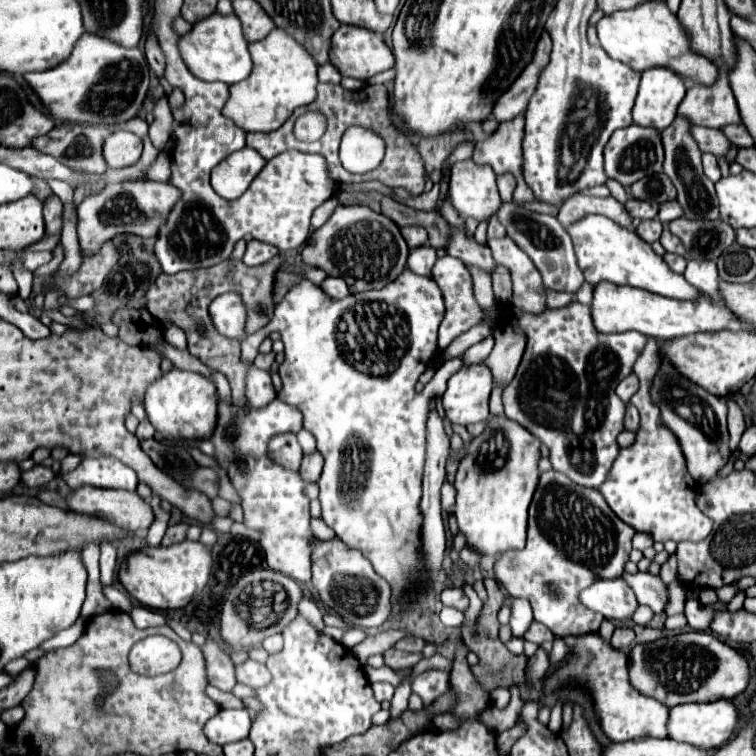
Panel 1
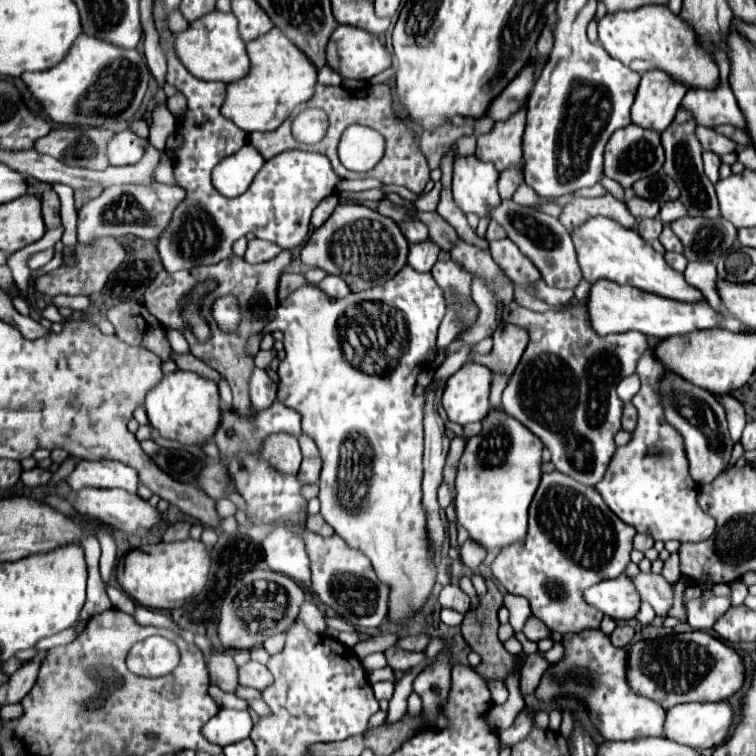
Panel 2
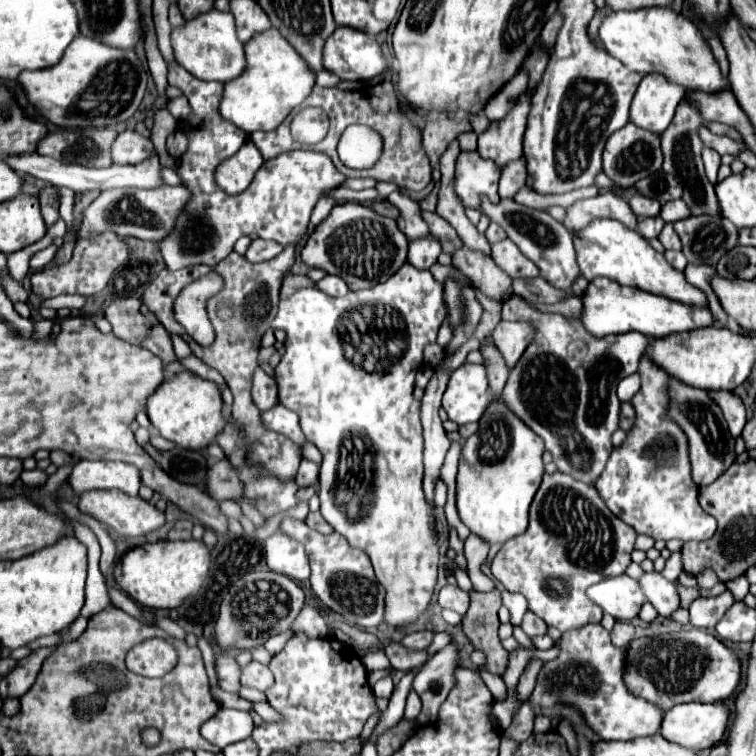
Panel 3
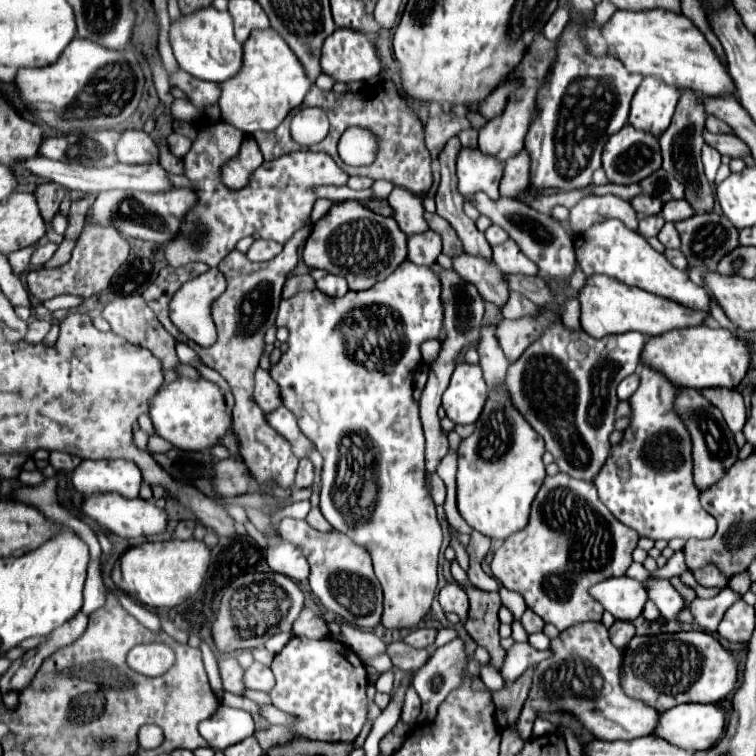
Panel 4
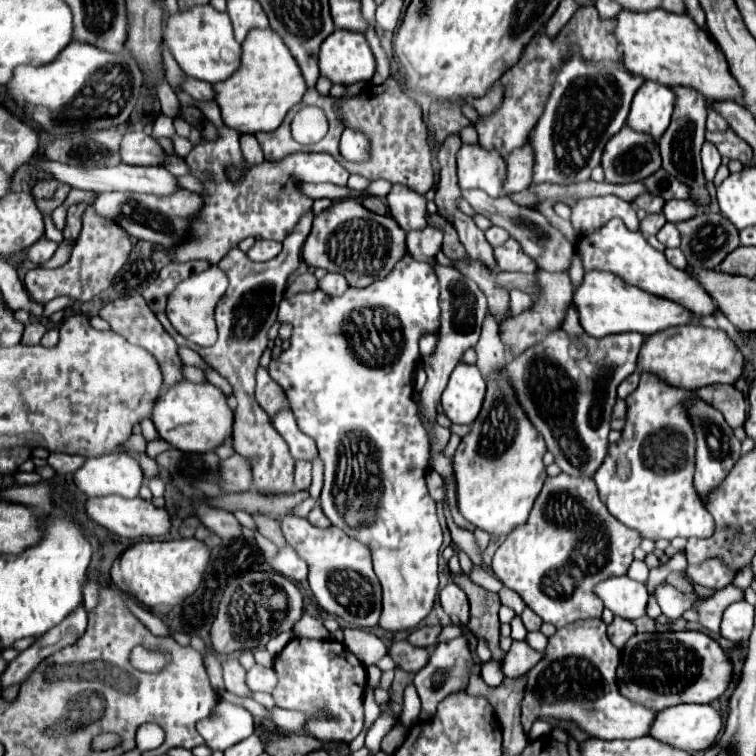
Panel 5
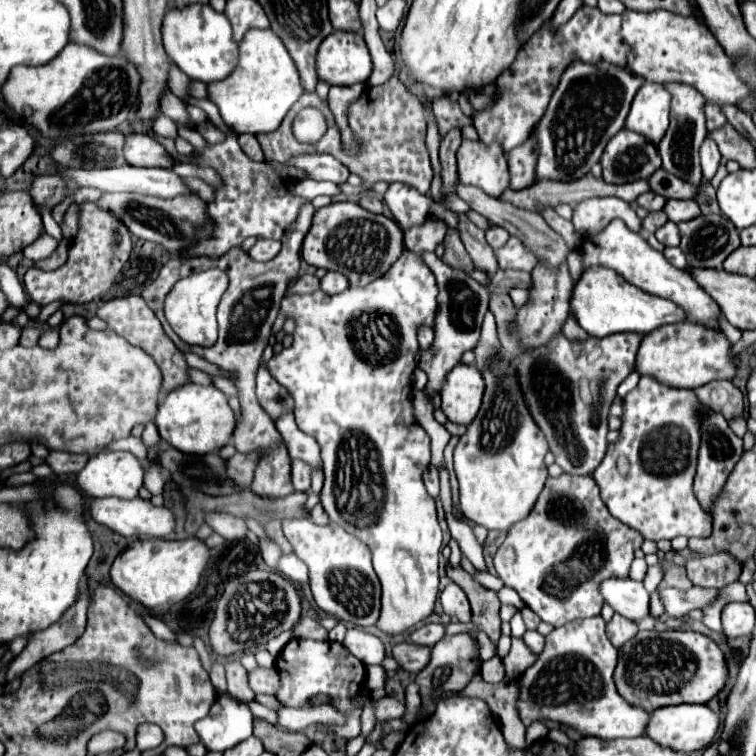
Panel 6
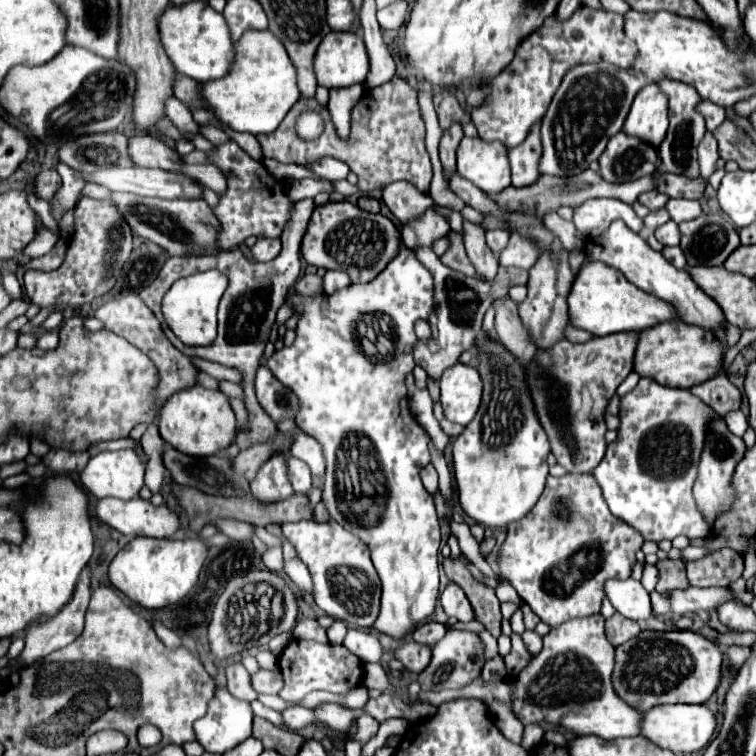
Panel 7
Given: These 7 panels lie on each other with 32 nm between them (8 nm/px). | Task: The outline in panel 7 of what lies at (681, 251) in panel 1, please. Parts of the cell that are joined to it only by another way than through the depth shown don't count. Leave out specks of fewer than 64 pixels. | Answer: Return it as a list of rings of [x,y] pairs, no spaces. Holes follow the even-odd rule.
[[[666,222],[664,226],[660,226],[656,230],[656,240],[662,242],[664,246],[678,246],[680,244],[680,232],[678,232],[678,224],[676,222]]]

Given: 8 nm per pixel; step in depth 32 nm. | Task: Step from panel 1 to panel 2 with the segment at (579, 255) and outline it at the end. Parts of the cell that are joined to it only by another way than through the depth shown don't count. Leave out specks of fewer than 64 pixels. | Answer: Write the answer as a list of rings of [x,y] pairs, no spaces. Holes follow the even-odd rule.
[[[596,216],[572,228],[570,234],[572,234],[572,242],[578,254],[578,264],[582,268],[584,280],[588,280],[590,284],[598,280],[612,280],[618,284],[630,284],[640,290],[646,290],[664,298],[682,300],[682,302],[698,302],[700,298],[704,298],[702,292],[686,284],[684,274],[674,272],[666,264],[664,256],[654,252],[654,248],[648,242],[644,242],[636,230],[628,230],[610,218]]]

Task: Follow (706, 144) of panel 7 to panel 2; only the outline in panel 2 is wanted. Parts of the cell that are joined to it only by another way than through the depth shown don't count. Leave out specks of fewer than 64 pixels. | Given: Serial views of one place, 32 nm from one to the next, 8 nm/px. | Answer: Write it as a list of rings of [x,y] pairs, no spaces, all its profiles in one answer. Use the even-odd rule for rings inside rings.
[[[704,152],[702,158],[704,158],[704,172],[706,172],[706,176],[710,178],[710,182],[716,184],[718,178],[720,178],[720,172],[718,172],[720,156],[716,156],[716,154],[712,154],[712,152]]]

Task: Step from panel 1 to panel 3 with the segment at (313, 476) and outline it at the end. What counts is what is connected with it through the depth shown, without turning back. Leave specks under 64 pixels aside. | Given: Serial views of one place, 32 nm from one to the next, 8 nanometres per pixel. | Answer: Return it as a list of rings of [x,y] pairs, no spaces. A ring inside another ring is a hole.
[[[302,460],[300,464],[300,470],[296,474],[296,482],[298,486],[310,486],[310,484],[318,484],[318,472],[320,472],[320,466],[314,464],[312,460]]]

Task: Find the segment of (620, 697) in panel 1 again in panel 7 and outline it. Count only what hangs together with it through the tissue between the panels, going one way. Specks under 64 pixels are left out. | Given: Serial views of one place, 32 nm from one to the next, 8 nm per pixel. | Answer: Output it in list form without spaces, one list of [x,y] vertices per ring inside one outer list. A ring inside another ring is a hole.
[[[602,614],[576,618],[552,628],[544,636],[542,652],[512,680],[514,714],[524,726],[532,722],[552,722],[576,734],[594,734],[604,740],[638,736],[644,714],[618,698],[612,686],[614,654],[616,650],[604,634]]]

